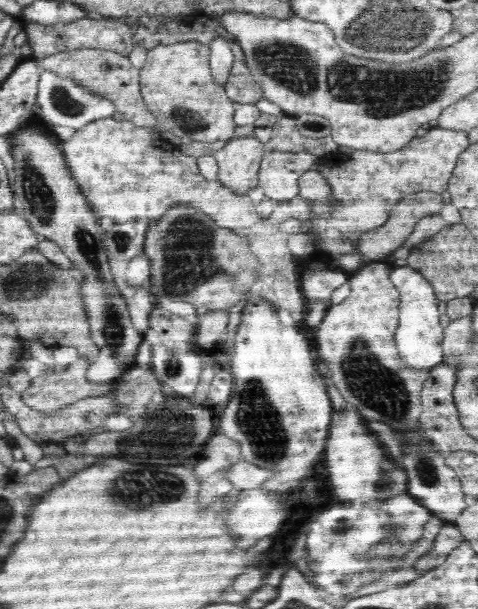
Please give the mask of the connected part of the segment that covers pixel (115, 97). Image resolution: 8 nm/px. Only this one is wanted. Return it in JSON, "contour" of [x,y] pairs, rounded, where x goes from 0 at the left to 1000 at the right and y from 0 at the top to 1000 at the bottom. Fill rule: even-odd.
{"contour":[[[165,80],[136,85],[121,85],[113,90],[94,94],[82,99],[82,105],[88,115],[111,117],[126,126],[144,126],[155,131],[155,136],[186,146],[197,156],[215,159],[238,171],[241,182],[262,190],[262,199],[274,200],[280,207],[328,210],[328,215],[339,218],[339,213],[331,210],[326,194],[314,187],[314,181],[299,167],[295,158],[293,138],[291,138],[291,113],[285,113],[268,94],[241,85],[211,80]]]}

